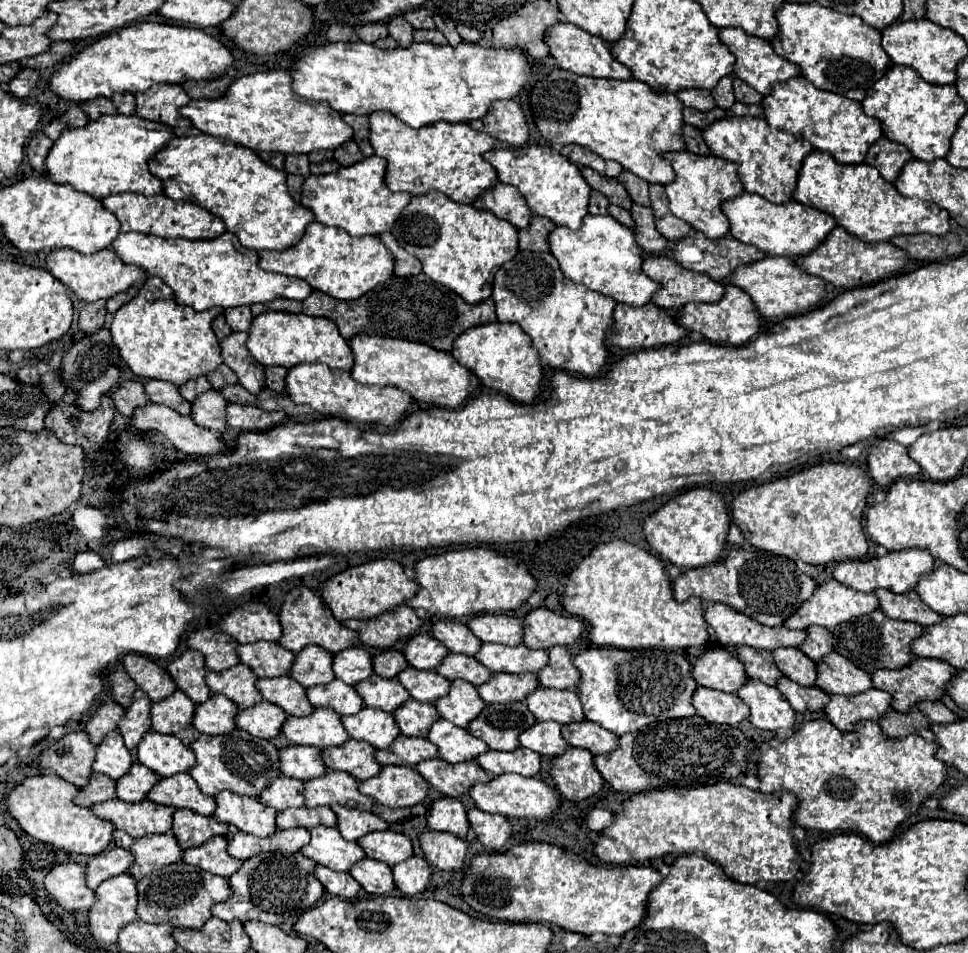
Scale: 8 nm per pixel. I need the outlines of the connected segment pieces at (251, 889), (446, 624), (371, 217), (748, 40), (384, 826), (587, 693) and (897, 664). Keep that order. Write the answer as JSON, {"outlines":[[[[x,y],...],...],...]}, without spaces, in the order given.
{"outlines":[[[[288,852],[256,854],[244,862],[244,866],[240,868],[240,872],[236,872],[236,876],[230,876],[228,882],[232,884],[236,896],[232,896],[232,900],[226,900],[224,904],[216,904],[212,916],[226,922],[260,920],[274,924],[278,928],[286,928],[288,932],[294,932],[292,926],[298,922],[300,914],[316,906],[318,900],[322,900],[326,894],[324,886],[314,874],[314,868],[316,862],[308,860],[304,854],[288,854]]],[[[438,620],[432,626],[432,634],[453,653],[474,656],[482,646],[482,642],[472,634],[470,628],[456,620]]],[[[382,156],[364,158],[352,166],[340,168],[338,172],[324,176],[308,176],[302,190],[302,204],[310,208],[318,222],[326,226],[336,226],[346,230],[350,236],[366,236],[366,234],[382,234],[390,232],[396,224],[396,218],[404,212],[412,196],[408,192],[390,192],[384,176],[386,176],[386,160]]],[[[722,28],[720,30],[720,40],[724,42],[724,46],[728,46],[728,50],[736,56],[736,68],[734,68],[734,76],[738,76],[740,80],[748,82],[756,92],[760,92],[762,96],[768,96],[772,92],[772,88],[778,82],[786,82],[790,78],[798,78],[800,76],[800,68],[792,62],[788,62],[786,58],[778,56],[772,48],[772,44],[764,38],[758,36],[750,36],[740,28]]],[[[332,804],[332,810],[336,812],[338,816],[338,830],[340,834],[346,838],[346,840],[358,840],[370,832],[376,832],[376,830],[388,830],[390,824],[372,814],[372,812],[364,812],[364,810],[350,810],[350,808],[342,808],[342,806],[334,806]]],[[[588,648],[574,658],[582,680],[578,696],[586,720],[622,736],[636,732],[652,722],[696,716],[692,696],[698,688],[692,676],[692,664],[684,654],[666,650],[618,650],[618,648]]],[[[882,610],[864,614],[860,618],[846,622],[832,630],[832,634],[836,636],[836,650],[842,656],[846,656],[848,660],[852,660],[858,668],[864,668],[868,674],[874,674],[880,668],[898,670],[898,668],[904,668],[906,664],[910,664],[910,660],[914,658],[910,644],[916,638],[920,638],[922,632],[924,632],[924,628],[920,624],[892,620]]]]}

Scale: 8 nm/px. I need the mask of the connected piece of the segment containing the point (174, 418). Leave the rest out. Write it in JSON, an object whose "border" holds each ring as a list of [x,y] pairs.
{"border":[[[148,402],[146,406],[136,408],[132,422],[134,422],[137,430],[143,431],[141,433],[164,434],[170,442],[172,442],[172,438],[174,438],[178,444],[176,444],[176,442],[172,442],[172,444],[174,444],[180,452],[184,452],[184,454],[192,454],[192,456],[214,456],[214,454],[224,454],[224,452],[228,450],[228,446],[224,444],[224,440],[222,440],[220,434],[216,434],[216,432],[212,432],[212,430],[208,430],[208,428],[198,426],[198,424],[192,420],[192,416],[182,416],[182,414],[178,414],[176,410],[166,408],[166,406],[160,406],[160,404]]]}

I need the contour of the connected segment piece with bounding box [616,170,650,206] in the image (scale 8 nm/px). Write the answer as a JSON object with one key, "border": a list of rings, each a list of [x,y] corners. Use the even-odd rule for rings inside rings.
{"border":[[[622,170],[616,180],[620,180],[620,182],[626,186],[630,198],[632,198],[636,204],[640,204],[640,206],[650,206],[648,182],[640,180],[636,174],[632,174],[632,172],[628,172],[628,170]]]}

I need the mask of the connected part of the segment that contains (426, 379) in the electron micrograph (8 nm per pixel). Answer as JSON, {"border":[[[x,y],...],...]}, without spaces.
{"border":[[[360,334],[350,340],[350,348],[354,352],[354,368],[350,370],[350,374],[356,378],[356,382],[396,386],[408,392],[418,402],[458,408],[480,388],[478,376],[472,376],[472,372],[458,364],[450,352],[434,350],[426,344],[408,340],[382,340],[380,336],[376,338]]]}

